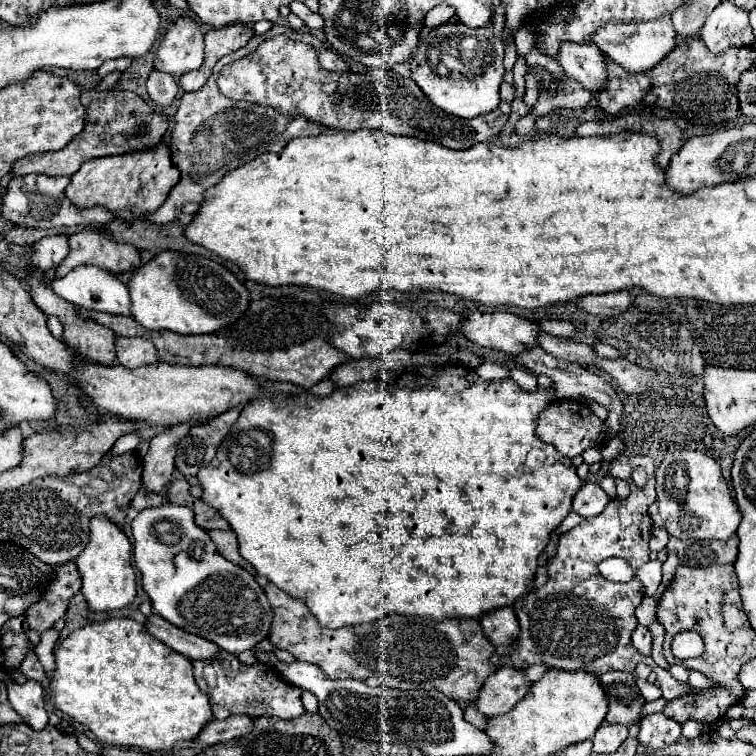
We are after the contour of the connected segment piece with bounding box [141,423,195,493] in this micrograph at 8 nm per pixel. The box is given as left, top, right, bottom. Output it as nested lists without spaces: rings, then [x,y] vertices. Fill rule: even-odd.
[[[183,423],[181,427],[171,427],[169,431],[163,431],[151,439],[149,451],[143,457],[141,487],[145,493],[161,493],[167,487],[175,471],[173,457],[175,457],[177,443],[181,437],[189,433],[191,425],[195,423]]]

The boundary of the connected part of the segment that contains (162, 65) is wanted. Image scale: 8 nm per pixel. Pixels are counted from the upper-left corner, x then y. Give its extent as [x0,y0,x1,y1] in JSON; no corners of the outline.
[155,19,203,75]

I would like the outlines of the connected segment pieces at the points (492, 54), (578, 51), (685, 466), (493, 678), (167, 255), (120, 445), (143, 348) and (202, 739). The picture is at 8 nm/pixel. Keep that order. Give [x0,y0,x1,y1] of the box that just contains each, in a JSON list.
[[411,5,505,119],[559,43,607,95],[657,451,743,539],[473,667,531,717],[127,251,249,335],[109,433,139,457],[115,337,157,369],[197,715,253,745]]

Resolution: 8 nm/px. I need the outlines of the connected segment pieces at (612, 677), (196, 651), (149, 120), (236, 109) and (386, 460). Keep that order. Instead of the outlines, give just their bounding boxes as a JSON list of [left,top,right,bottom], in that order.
[[599,671,645,727],[147,615,221,661],[13,91,169,177],[147,25,347,223],[197,365,585,629]]

